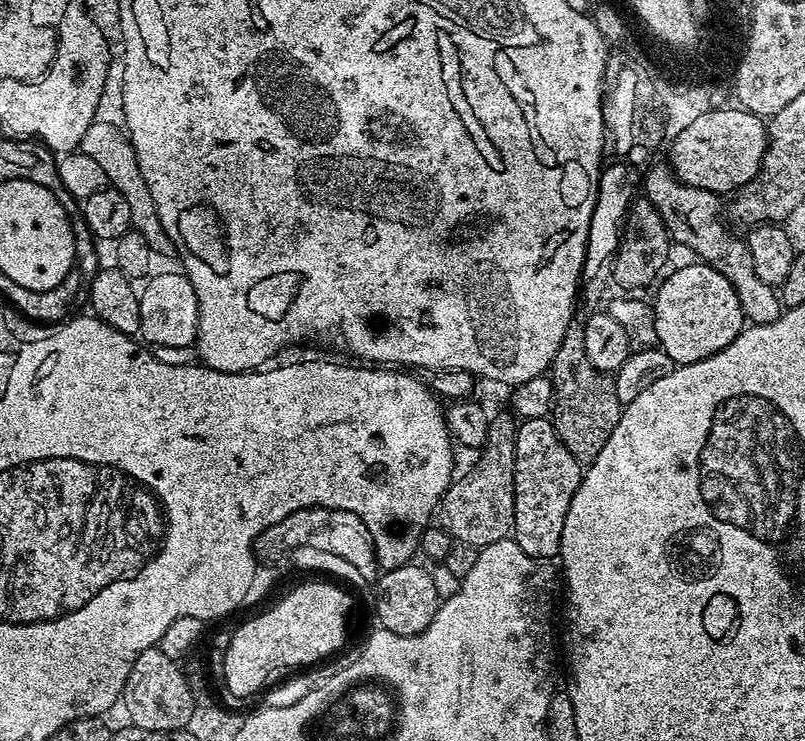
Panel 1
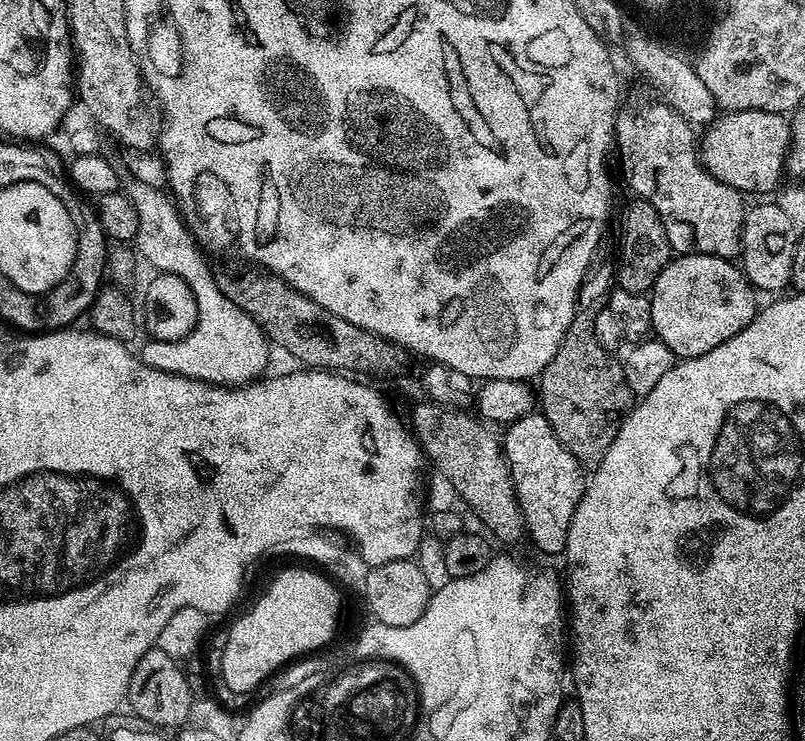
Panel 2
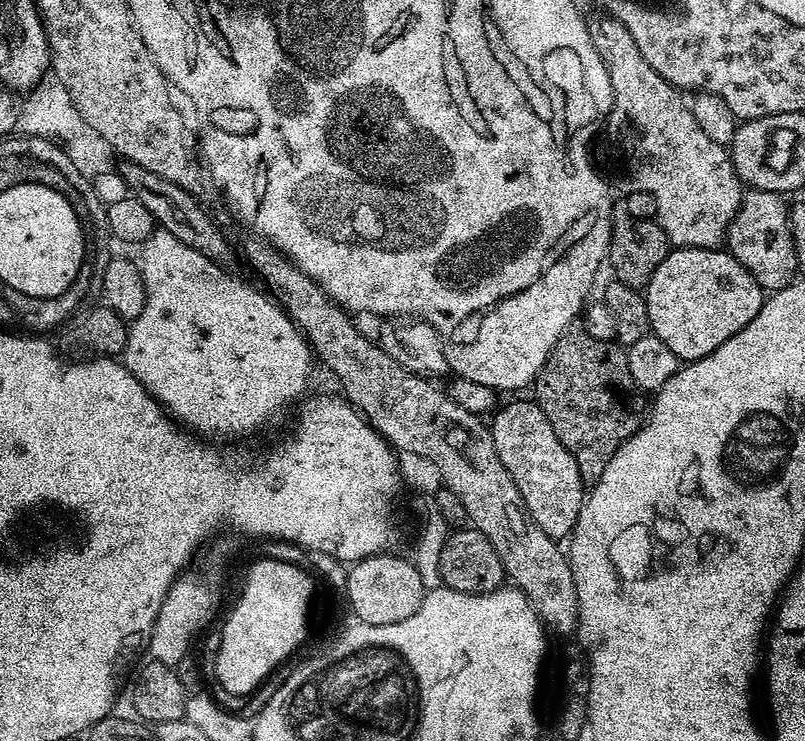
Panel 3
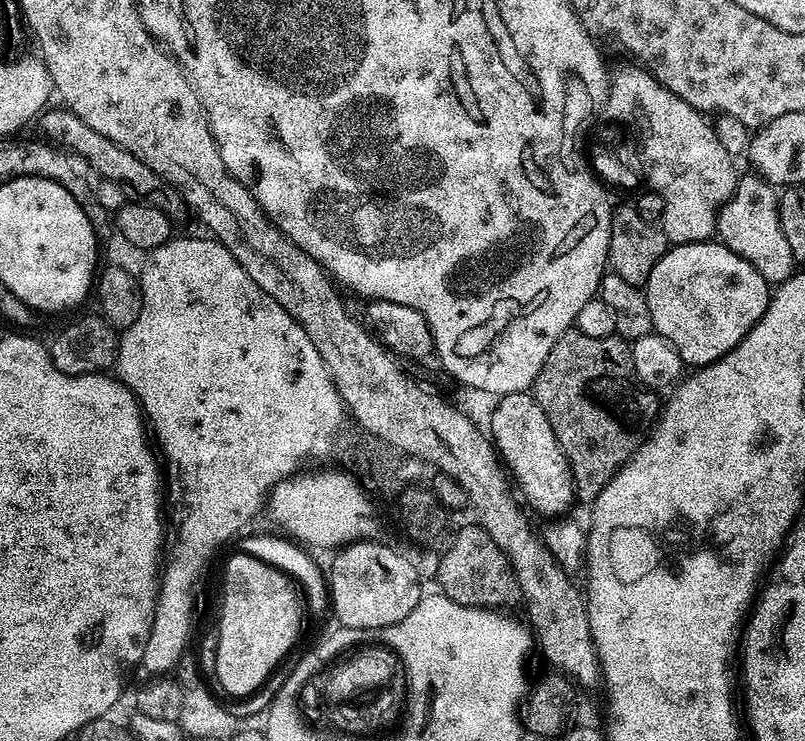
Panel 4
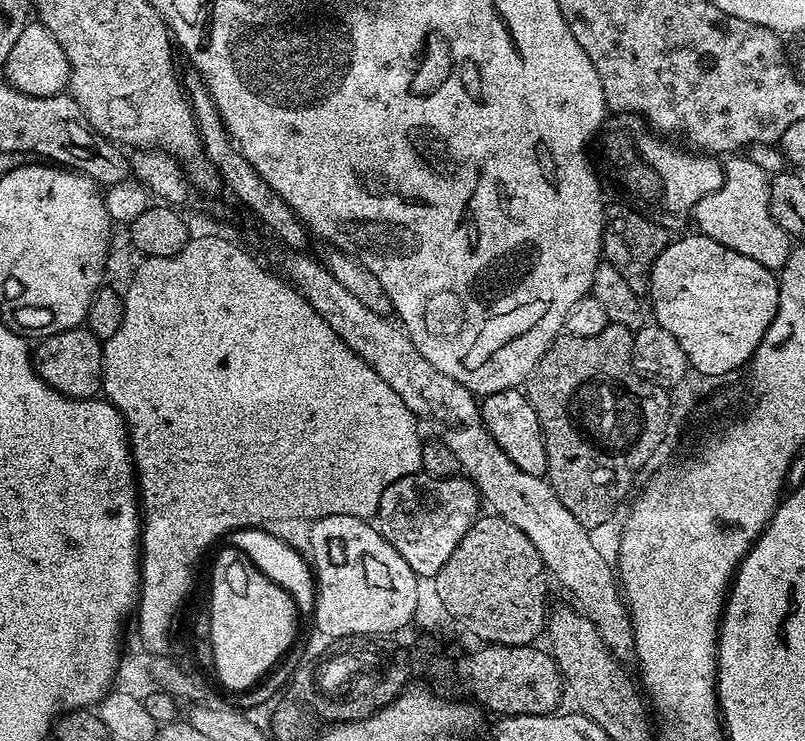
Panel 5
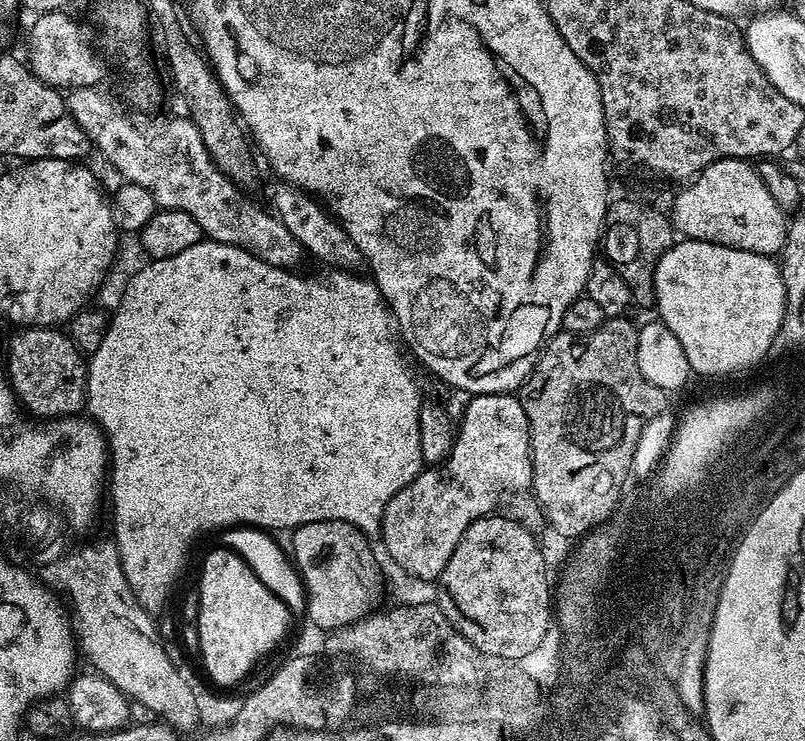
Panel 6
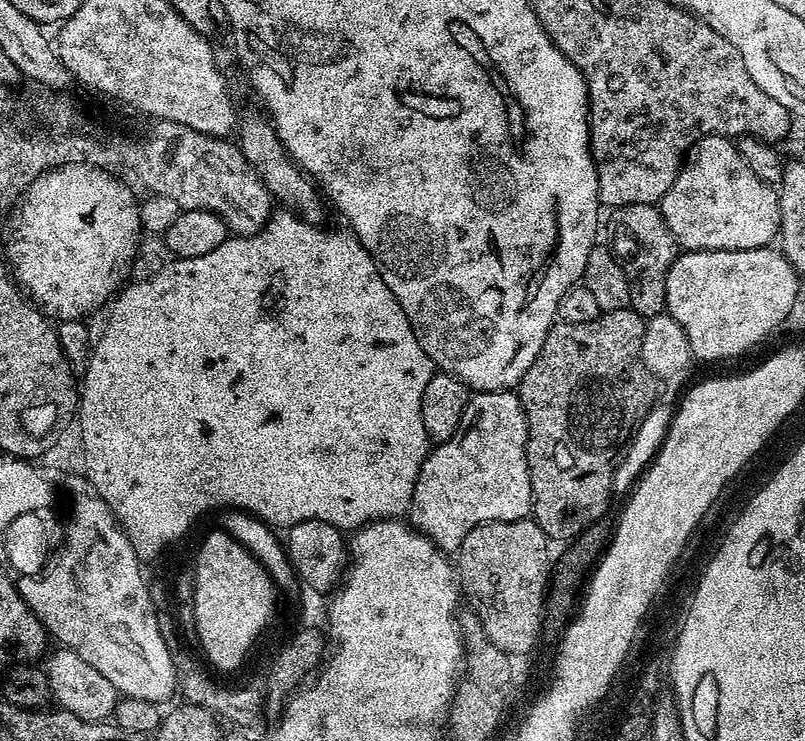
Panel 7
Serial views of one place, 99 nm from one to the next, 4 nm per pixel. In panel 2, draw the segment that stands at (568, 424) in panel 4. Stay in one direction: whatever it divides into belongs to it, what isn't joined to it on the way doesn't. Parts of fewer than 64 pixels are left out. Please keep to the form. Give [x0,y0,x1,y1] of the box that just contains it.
[538,263,634,470]

